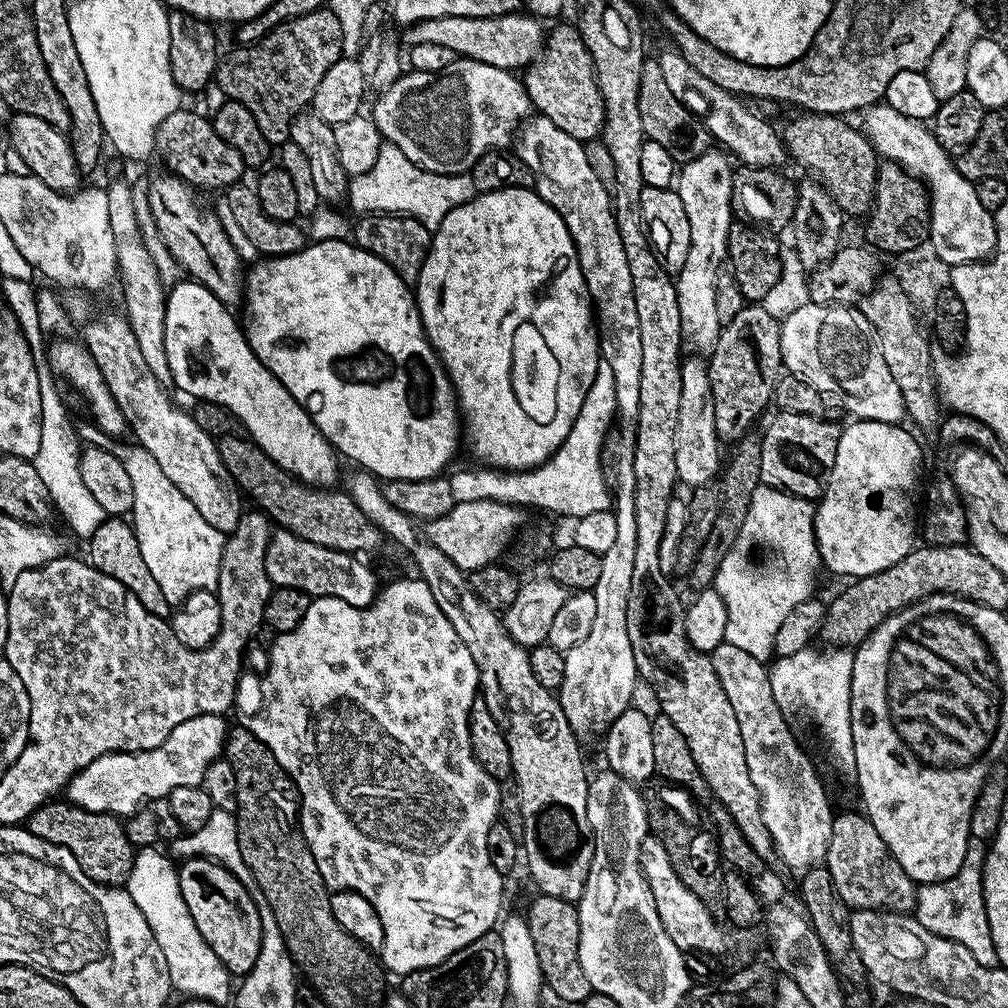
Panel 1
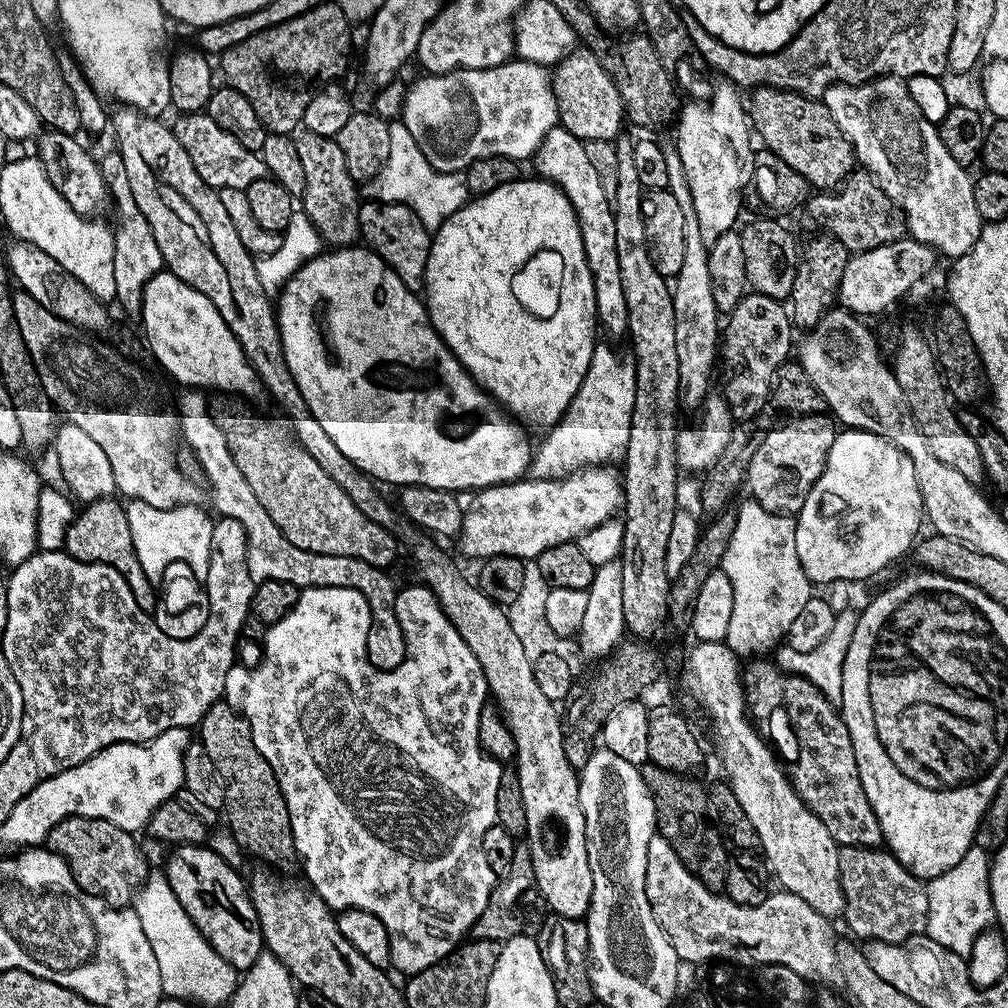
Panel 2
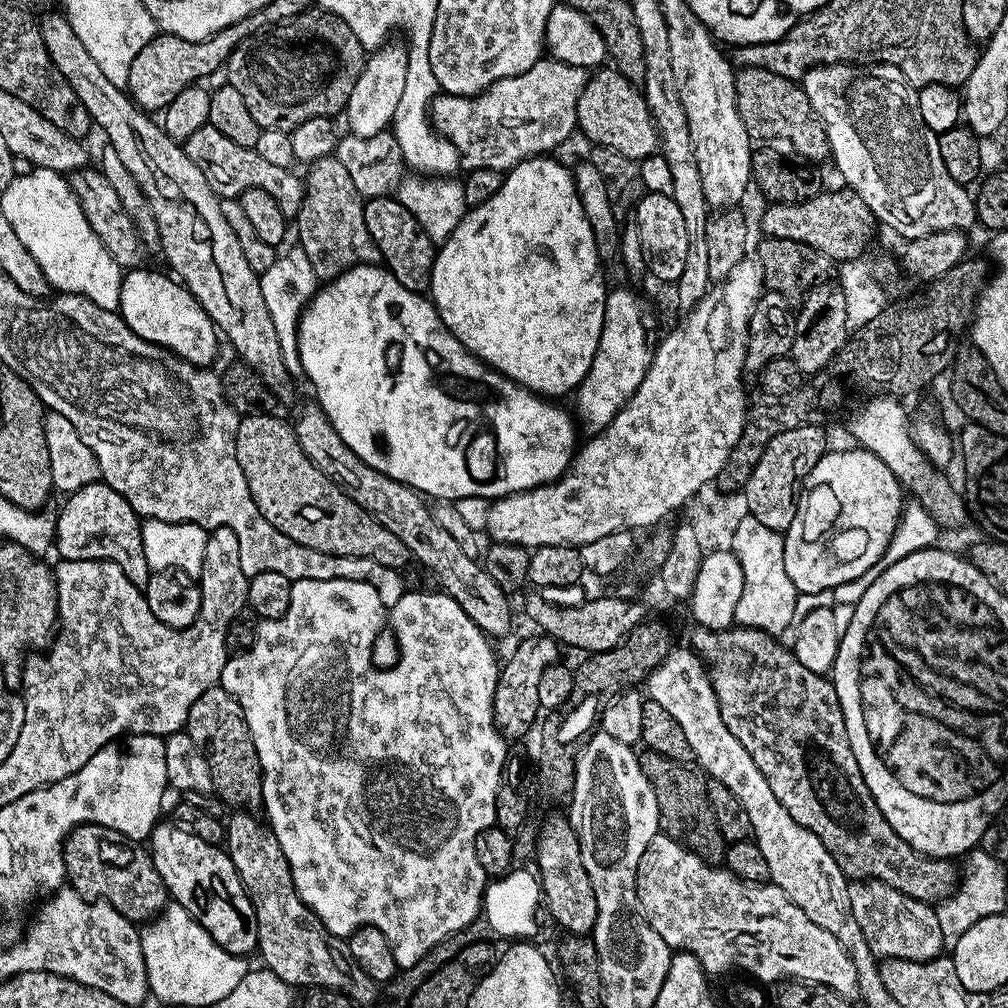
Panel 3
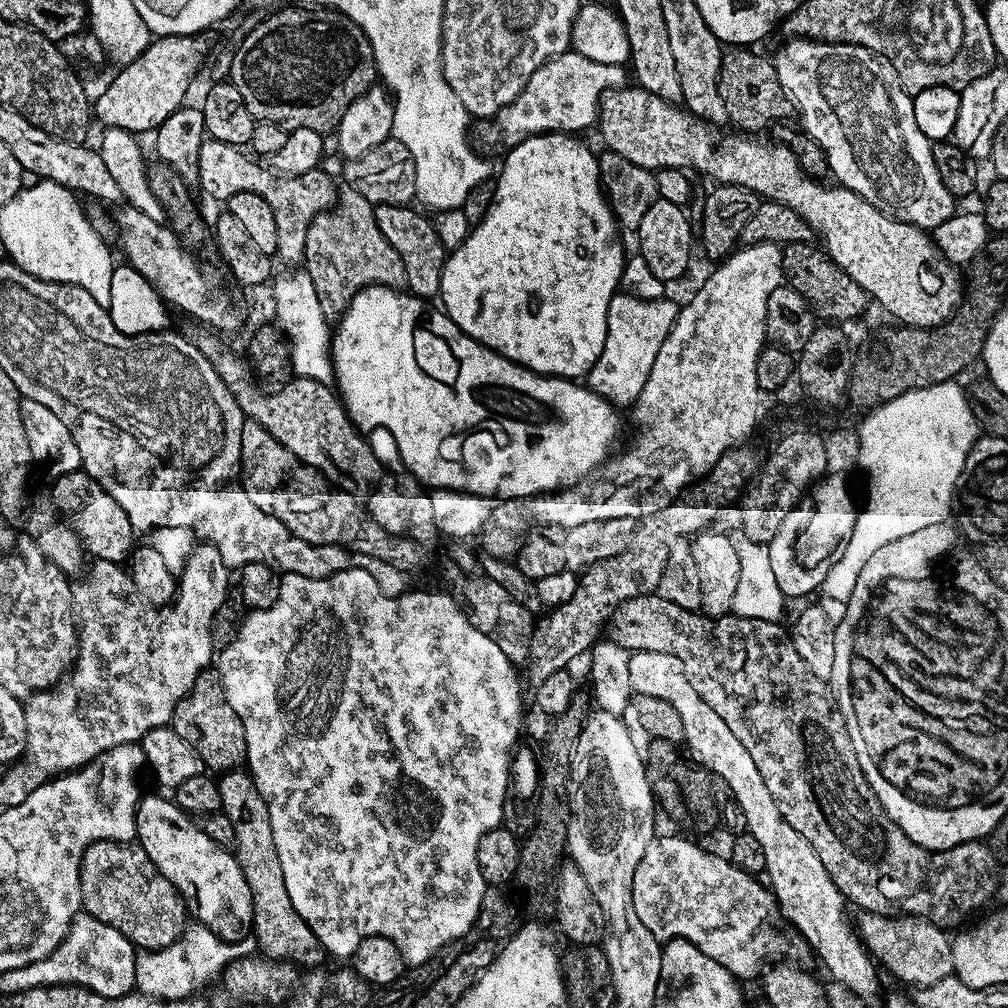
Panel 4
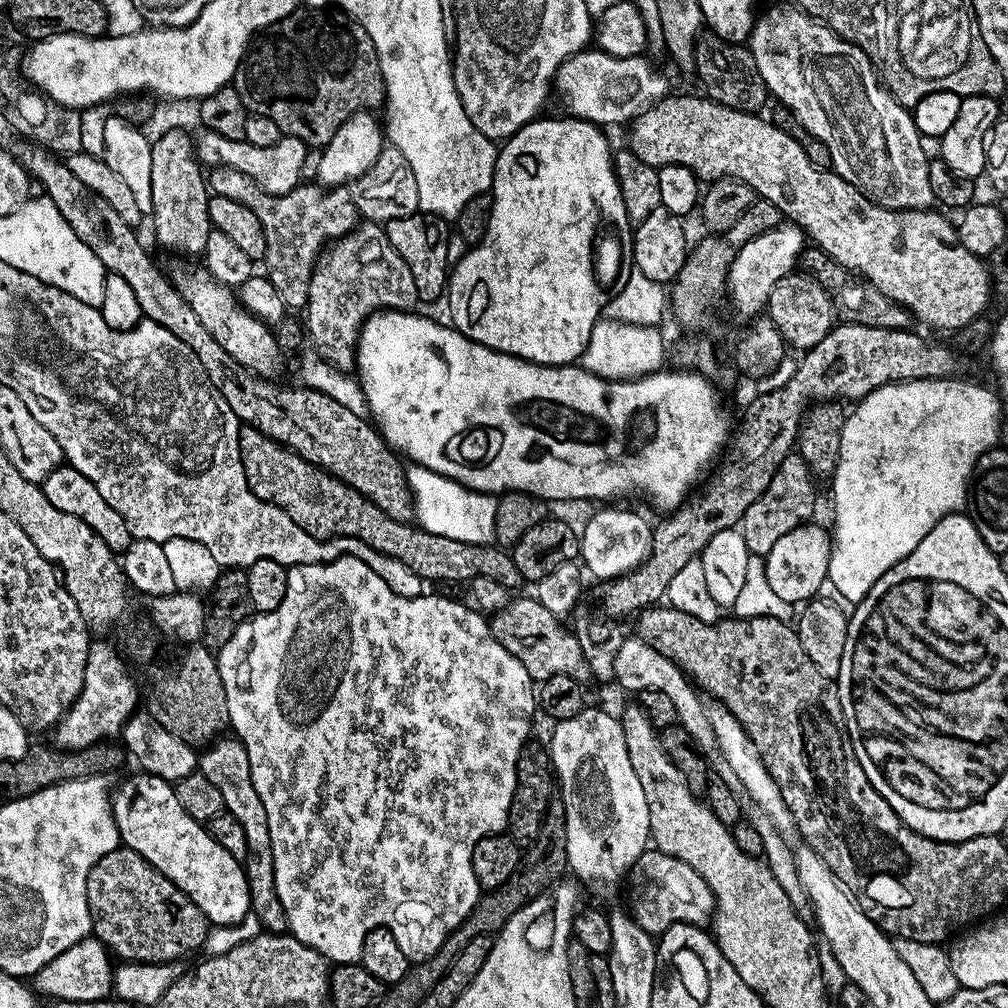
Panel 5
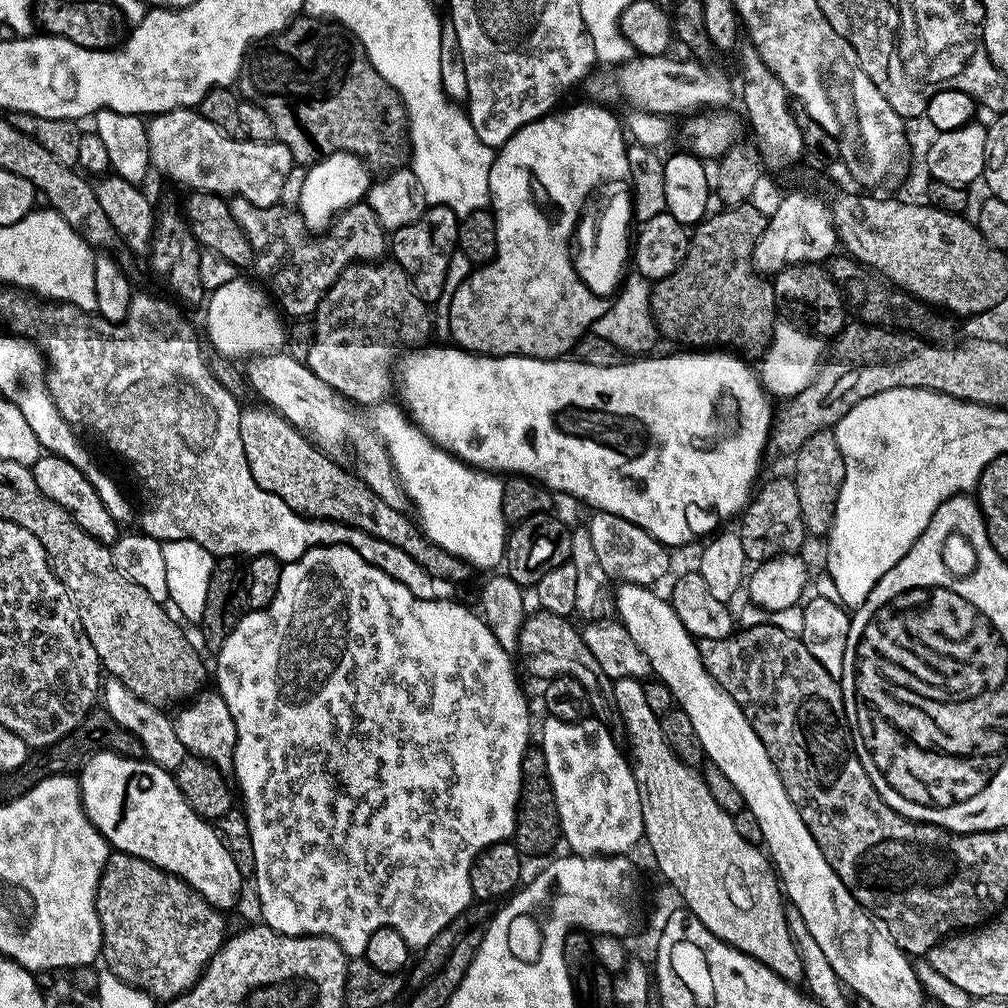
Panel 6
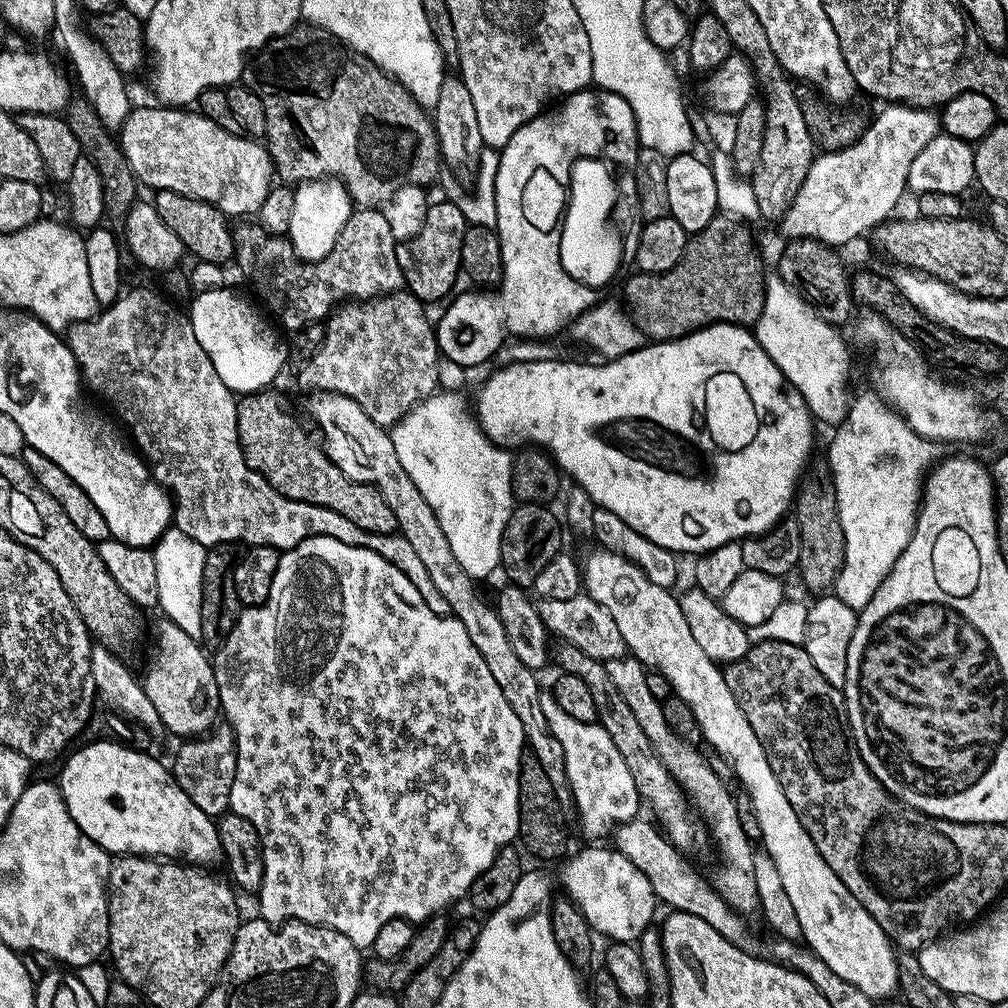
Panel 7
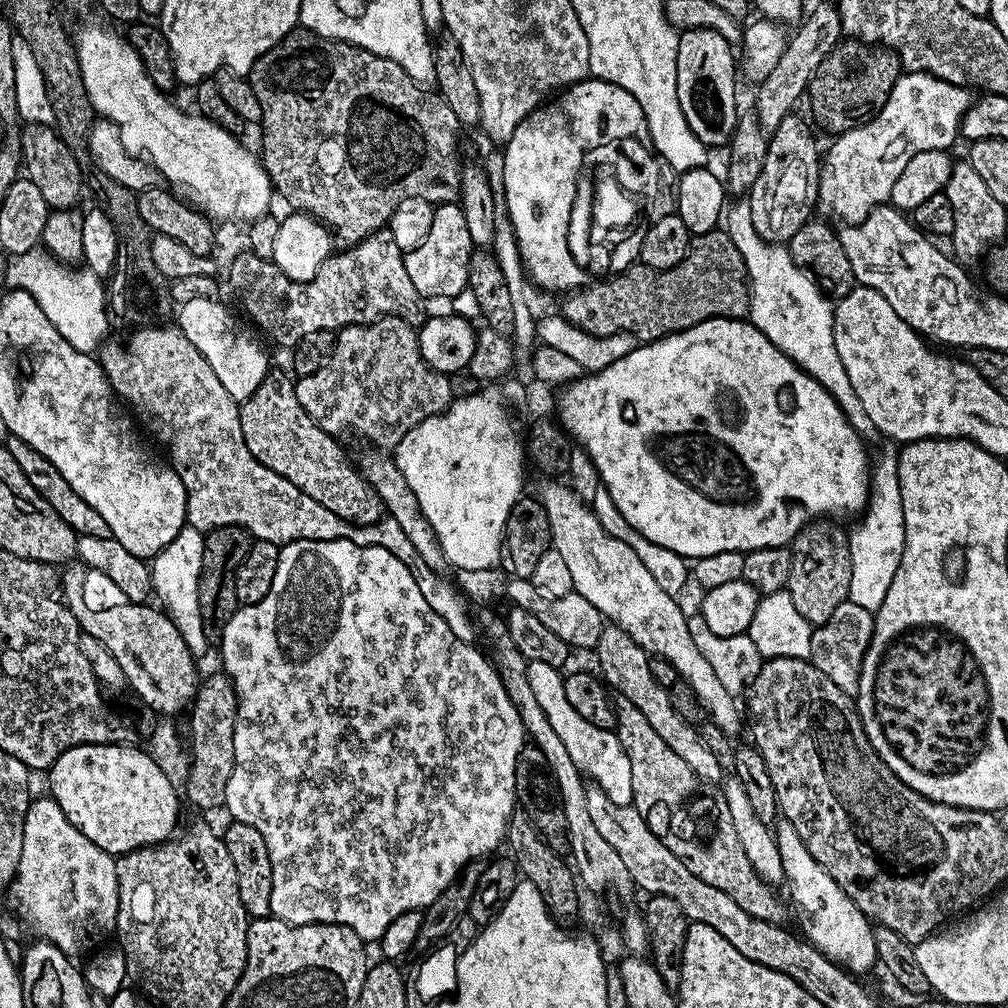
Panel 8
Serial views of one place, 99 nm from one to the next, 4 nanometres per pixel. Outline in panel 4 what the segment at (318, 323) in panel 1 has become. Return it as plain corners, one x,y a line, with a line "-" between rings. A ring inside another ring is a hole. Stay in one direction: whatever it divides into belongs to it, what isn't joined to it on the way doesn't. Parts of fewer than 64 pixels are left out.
372,284
368,288
363,288
358,294
354,294
354,298
348,304
347,310
344,315
339,317
338,323
334,331
331,333
331,357
332,365
335,368
335,387
338,389
338,395
344,401
344,408
348,412
348,416
353,424
361,430
369,430
368,428
385,428
386,431
392,435
392,440
396,443
396,452
400,455
400,460
405,464
407,471
415,476
421,484
427,486
429,489
449,489
458,493
468,493
470,496
480,496
485,498
531,498
539,497
541,494
551,494
560,491
562,488
569,488
571,484
577,484
578,481
589,476
591,472
595,472
605,460
608,459
610,453
613,451
612,443
616,440
616,435
620,432
620,416
615,407
609,404
608,401
592,391
591,388
585,386
583,383
577,382
572,378
565,378
563,376
543,376
540,372
532,372
528,368
523,368
520,364
514,363
512,360
507,360
502,354
498,354
494,350
490,350
484,344
479,344
474,338
467,336
457,324
455,324
448,313
441,310
439,307
431,308
427,299
413,296
404,290
397,290
395,288
387,288
381,284

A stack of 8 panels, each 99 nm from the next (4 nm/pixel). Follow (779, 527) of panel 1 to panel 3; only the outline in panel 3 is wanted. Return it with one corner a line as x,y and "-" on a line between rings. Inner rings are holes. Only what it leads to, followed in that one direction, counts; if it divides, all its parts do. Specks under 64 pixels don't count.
746,516
734,533
731,552
742,566
742,598
738,598
736,624
742,628
757,628
763,632
781,634
793,627
797,619
796,599
798,593
790,574
786,574
784,561
784,537
781,533
762,526
758,518

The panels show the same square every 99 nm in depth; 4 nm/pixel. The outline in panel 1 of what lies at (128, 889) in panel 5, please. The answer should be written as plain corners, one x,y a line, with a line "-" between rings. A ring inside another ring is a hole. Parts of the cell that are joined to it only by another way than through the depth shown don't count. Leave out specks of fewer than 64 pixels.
49,802
34,809
26,821
28,831
46,842
70,850
70,854
78,858
84,873
94,882
105,886
127,885
136,852
124,832
123,823
106,812
87,812
71,802
56,803

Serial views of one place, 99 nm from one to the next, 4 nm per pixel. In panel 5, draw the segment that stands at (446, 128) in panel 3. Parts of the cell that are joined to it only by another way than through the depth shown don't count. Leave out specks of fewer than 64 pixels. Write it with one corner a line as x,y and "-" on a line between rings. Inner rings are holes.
599,50
574,54
556,71
554,96
560,99
569,117
589,120
591,124
624,124
645,112
651,104
669,95
668,80
652,68
653,61
644,56
618,58

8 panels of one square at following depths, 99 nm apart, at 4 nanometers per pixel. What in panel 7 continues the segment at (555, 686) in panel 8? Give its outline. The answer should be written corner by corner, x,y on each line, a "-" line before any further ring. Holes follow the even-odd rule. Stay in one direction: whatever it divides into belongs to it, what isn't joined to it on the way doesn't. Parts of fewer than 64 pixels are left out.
541,691
540,697
542,698
542,714
546,714
554,738
558,738
558,742
562,742
568,789
572,792
574,812
580,815
581,830
588,836
604,836
608,831
609,835
617,826
637,819
642,812
642,801
634,786
634,778
630,778
630,770
626,770
626,762
622,762
622,754
618,754
618,746
614,746
614,742
610,742
610,734
606,734
606,730
599,722
587,724
578,722
578,718
570,718
570,714
565,714
562,706
558,706
551,691

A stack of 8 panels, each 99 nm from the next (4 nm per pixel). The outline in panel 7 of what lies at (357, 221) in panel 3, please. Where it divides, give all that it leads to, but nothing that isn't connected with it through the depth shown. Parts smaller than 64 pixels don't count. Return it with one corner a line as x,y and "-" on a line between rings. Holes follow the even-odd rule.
407,290
389,292
387,296
374,296
371,300
344,302
327,317
324,324
324,341
313,356
303,362
300,384
309,393
333,392
354,398
378,426
391,429
420,401
437,391
442,357
436,344
436,329
424,313
425,305

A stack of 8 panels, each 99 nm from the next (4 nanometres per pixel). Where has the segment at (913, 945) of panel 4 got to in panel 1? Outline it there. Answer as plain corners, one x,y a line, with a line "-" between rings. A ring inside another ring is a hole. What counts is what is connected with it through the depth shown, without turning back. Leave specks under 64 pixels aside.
858,812
837,813
832,819
830,846
827,847
827,854
824,859
824,867
831,875
831,882
843,901
845,907
857,911
888,911
909,913
916,905
916,884
906,874
898,860
890,854
888,847
874,829
867,815

